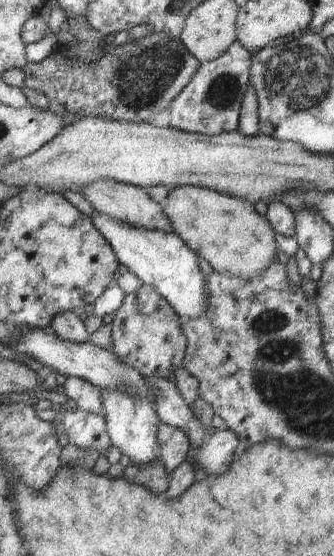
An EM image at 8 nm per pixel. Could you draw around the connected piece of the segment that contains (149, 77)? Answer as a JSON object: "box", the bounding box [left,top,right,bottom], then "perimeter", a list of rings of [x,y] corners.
{"box":[22,18,201,122],"perimeter":[[[86,18],[68,20],[66,28],[77,37],[74,44],[50,54],[47,60],[37,64],[26,64],[22,71],[25,75],[24,85],[41,91],[49,101],[56,101],[66,109],[66,112],[76,112],[81,117],[100,116],[119,122],[151,121],[164,109],[170,109],[173,101],[188,87],[192,78],[198,73],[201,61],[188,51],[178,37],[172,37],[164,32],[148,33],[139,40],[126,41],[124,45],[114,47],[106,45],[100,39],[100,31],[94,29]]]}

